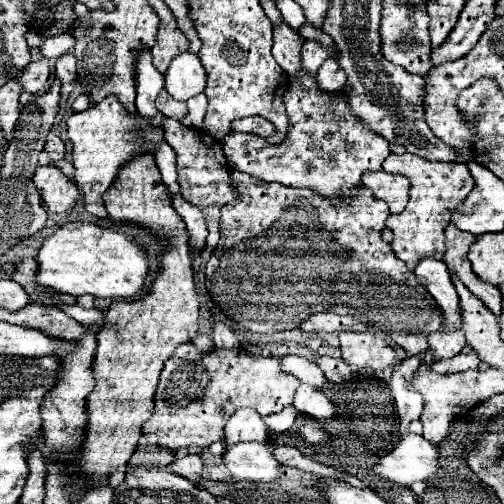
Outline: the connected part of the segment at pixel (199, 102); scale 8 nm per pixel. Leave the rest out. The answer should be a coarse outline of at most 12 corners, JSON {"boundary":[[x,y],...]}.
{"boundary":[[192,96],[182,124],[200,130],[208,98]]}

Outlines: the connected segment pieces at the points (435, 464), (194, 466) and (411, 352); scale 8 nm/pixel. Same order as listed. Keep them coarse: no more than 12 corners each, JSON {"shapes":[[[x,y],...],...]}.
{"shapes":[[[418,434],[382,456],[374,472],[408,486],[440,474],[438,446]],[[202,454],[172,462],[172,472],[188,480],[202,472]],[[390,334],[408,356],[428,350],[424,334]]]}

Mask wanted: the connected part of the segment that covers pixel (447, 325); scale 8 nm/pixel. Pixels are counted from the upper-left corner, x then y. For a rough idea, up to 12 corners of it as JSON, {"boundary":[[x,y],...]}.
{"boundary":[[424,258],[416,280],[442,312],[442,330],[462,328],[460,298],[444,260]]}

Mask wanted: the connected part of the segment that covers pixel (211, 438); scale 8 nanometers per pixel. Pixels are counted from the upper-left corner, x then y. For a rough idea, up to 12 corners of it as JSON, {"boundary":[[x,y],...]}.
{"boundary":[[200,354],[164,364],[142,434],[172,454],[224,438],[234,410],[292,406],[278,358]]}

